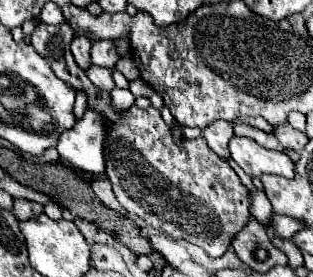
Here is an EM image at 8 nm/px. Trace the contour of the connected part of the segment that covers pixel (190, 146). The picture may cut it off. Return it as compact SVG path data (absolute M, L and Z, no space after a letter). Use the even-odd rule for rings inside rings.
M40 22L32 34L32 46L50 62L52 72L58 74L60 80L68 82L76 92L82 90L88 98L88 108L96 110L106 120L106 176L112 182L118 202L130 214L140 216L156 230L172 238L192 242L204 248L208 256L220 258L230 248L234 234L238 234L246 224L246 218L250 218L248 188L202 136L174 144L170 126L154 106L150 106L150 110L132 106L132 110L118 114L112 108L110 94L98 90L88 80L86 70L76 64L70 52L72 38L74 30L68 24L52 26Z

